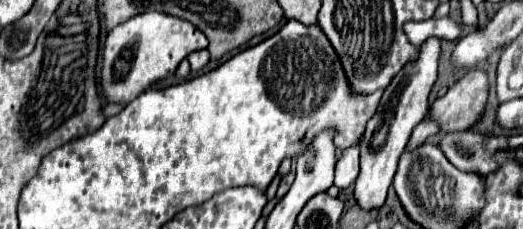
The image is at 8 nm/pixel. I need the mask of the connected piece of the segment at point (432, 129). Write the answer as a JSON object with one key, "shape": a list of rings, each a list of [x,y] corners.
{"shape":[[[425,117],[425,119],[413,129],[411,139],[409,139],[409,143],[407,143],[407,149],[415,149],[415,147],[423,145],[423,141],[425,141],[427,137],[437,135],[437,133],[439,133],[439,125],[437,125],[435,121],[429,121],[429,119]]]}

